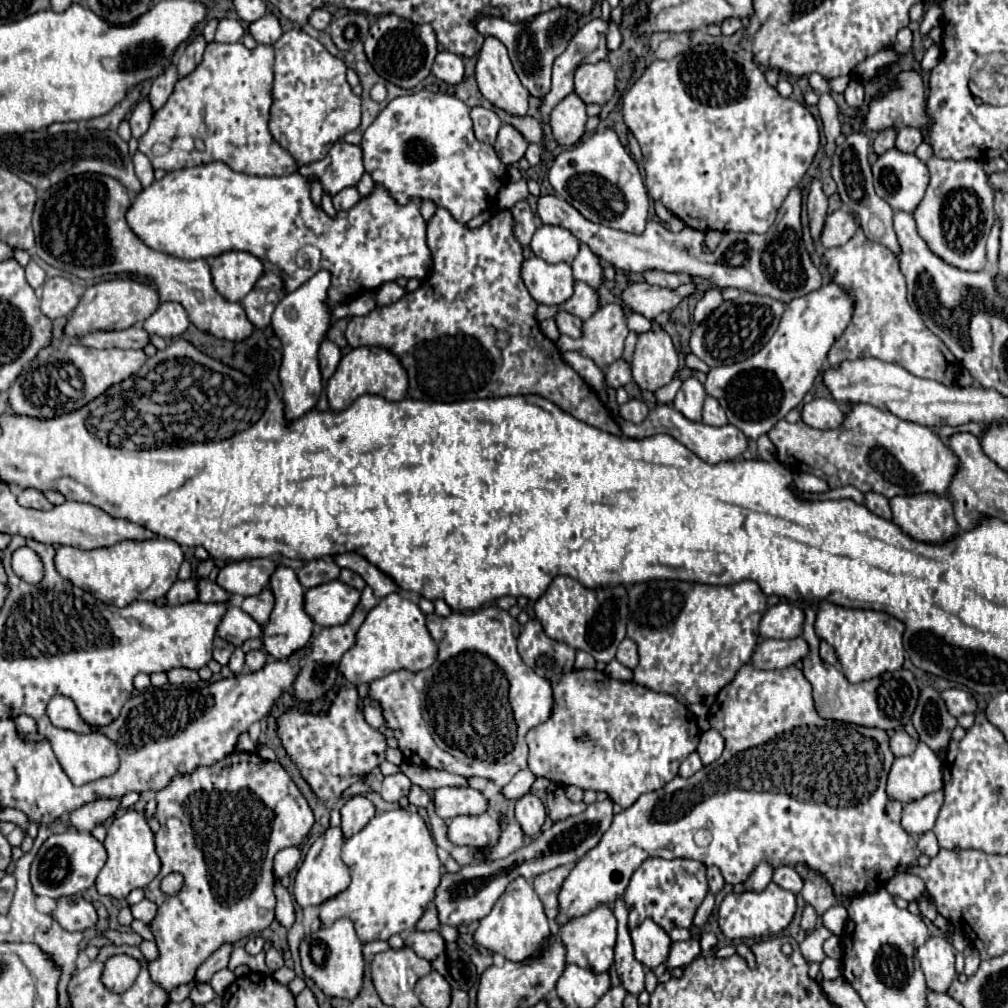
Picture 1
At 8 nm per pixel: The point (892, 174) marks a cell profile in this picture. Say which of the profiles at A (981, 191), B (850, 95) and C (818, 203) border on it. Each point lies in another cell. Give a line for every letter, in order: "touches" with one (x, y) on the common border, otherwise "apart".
A: touches (926, 187)
B: apart
C: apart

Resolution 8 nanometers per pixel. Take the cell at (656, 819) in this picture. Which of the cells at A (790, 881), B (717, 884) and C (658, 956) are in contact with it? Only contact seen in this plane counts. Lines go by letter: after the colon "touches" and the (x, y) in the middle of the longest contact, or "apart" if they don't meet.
A: touches (784, 865)
B: touches (719, 871)
C: apart

